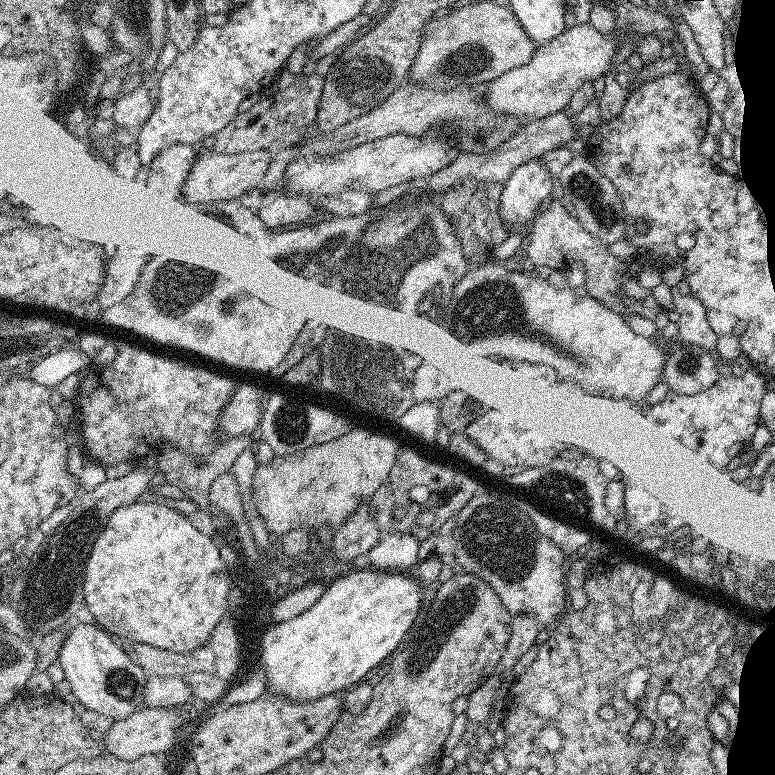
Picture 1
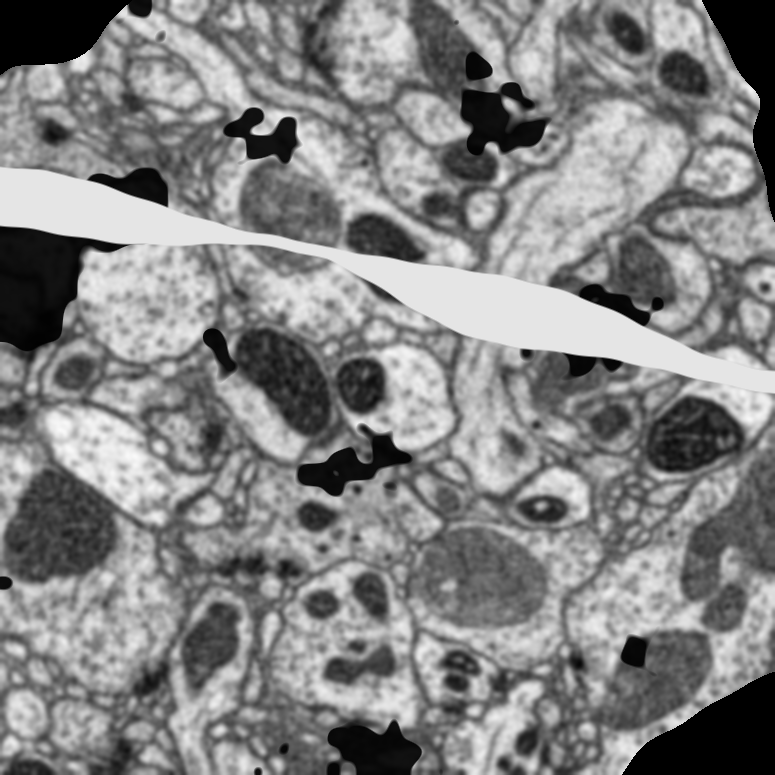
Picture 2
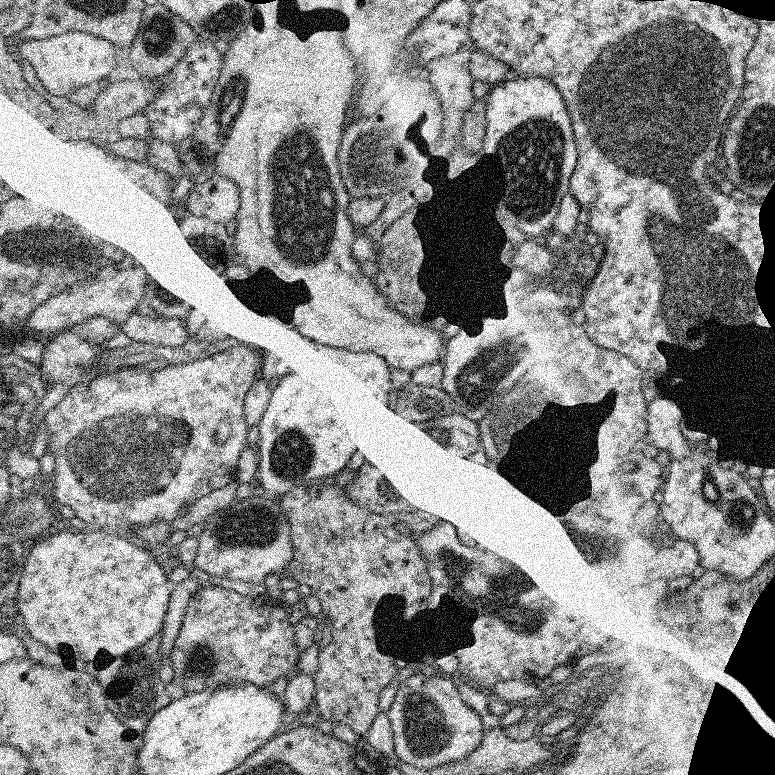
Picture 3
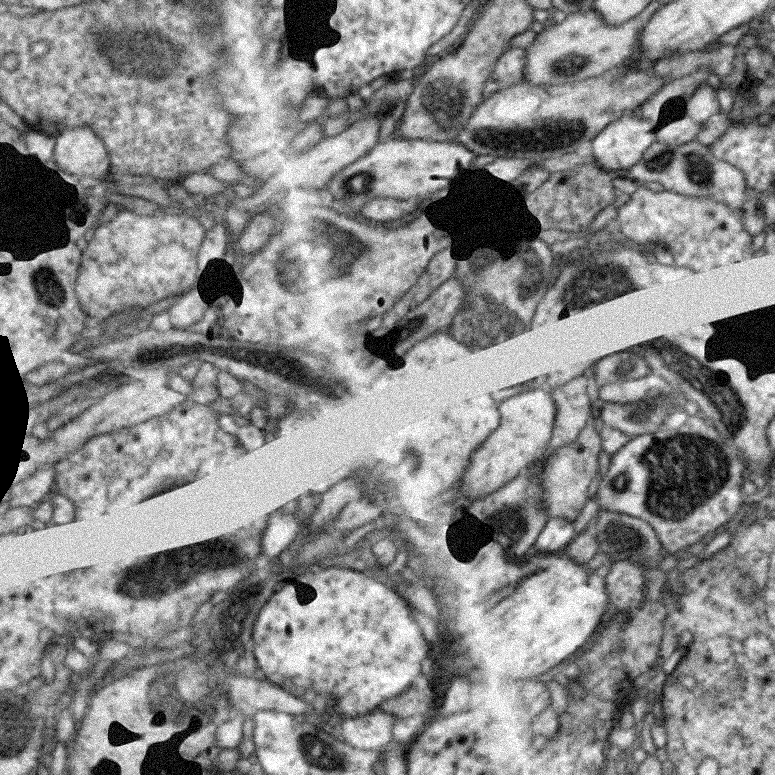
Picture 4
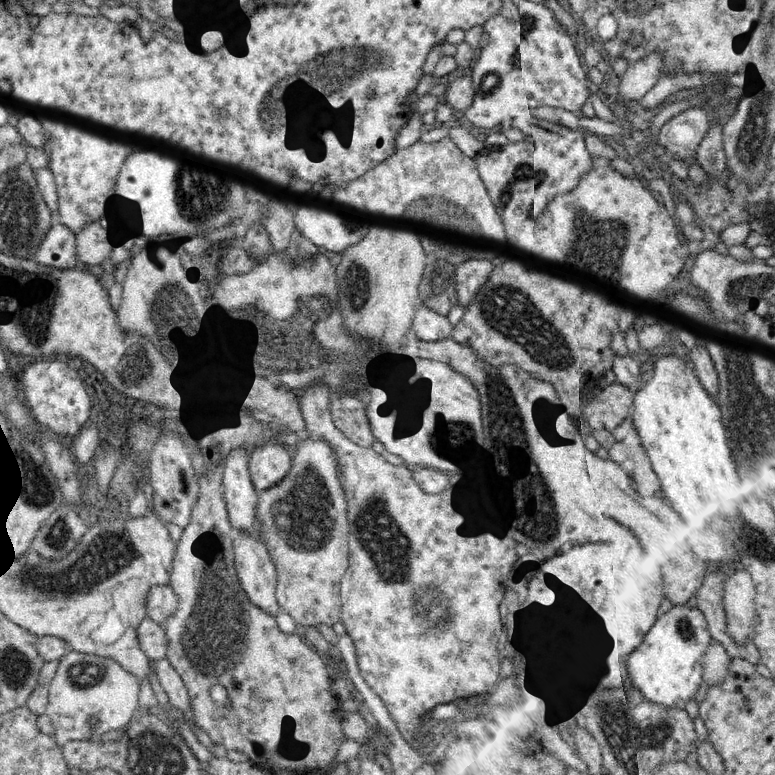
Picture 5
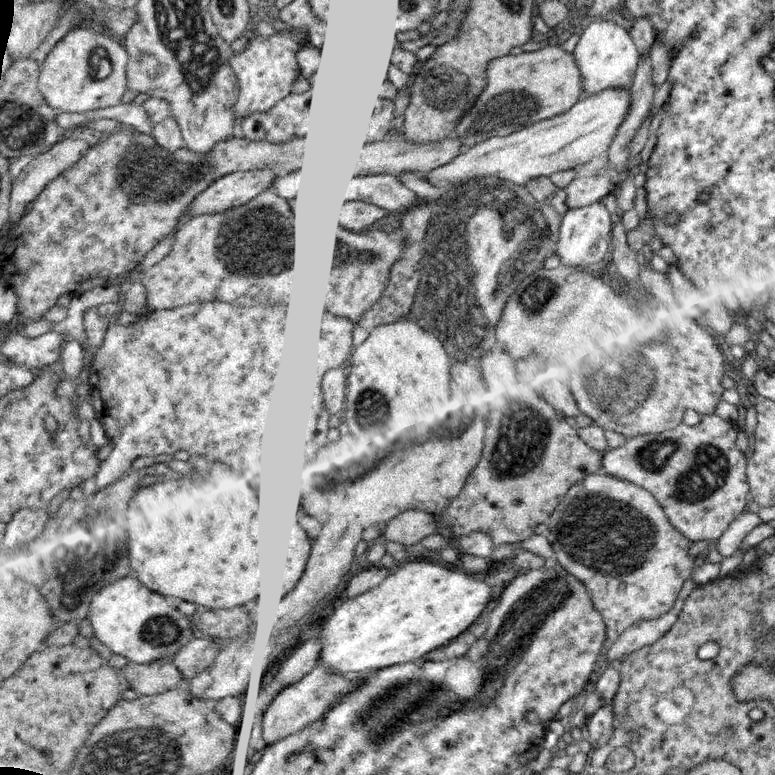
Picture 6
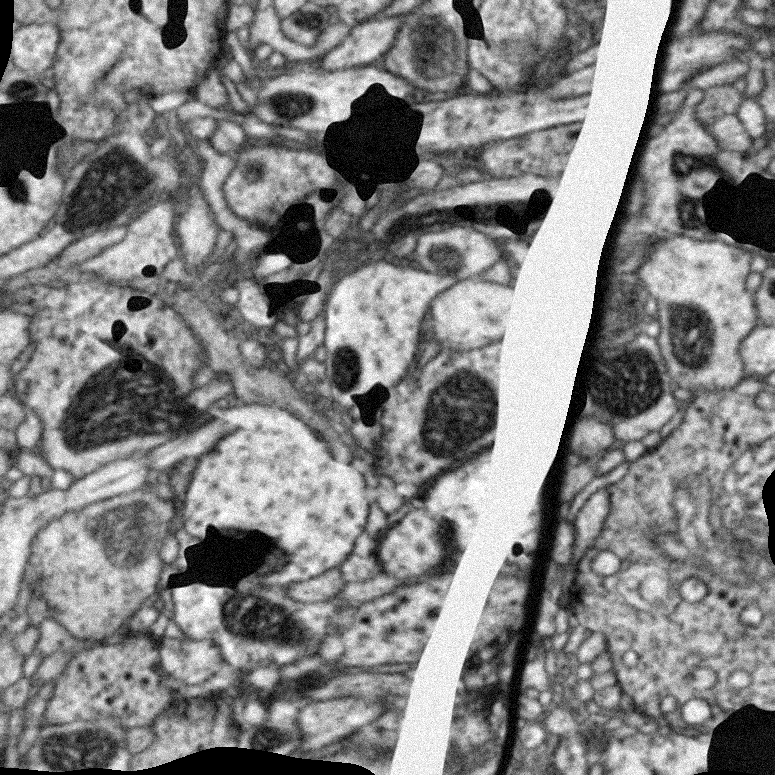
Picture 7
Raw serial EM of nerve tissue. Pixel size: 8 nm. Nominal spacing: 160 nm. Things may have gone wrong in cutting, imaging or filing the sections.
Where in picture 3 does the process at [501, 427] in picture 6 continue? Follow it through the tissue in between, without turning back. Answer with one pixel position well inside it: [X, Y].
[363, 569]

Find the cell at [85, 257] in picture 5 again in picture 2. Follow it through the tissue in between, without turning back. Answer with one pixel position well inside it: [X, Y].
[755, 317]

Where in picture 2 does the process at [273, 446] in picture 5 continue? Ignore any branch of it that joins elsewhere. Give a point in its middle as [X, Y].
[481, 208]

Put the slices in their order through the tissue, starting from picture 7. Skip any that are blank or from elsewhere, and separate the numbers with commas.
7, 4, 1, 6, 5, 2, 3

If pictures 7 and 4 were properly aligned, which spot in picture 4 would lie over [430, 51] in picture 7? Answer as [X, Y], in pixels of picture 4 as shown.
[447, 123]

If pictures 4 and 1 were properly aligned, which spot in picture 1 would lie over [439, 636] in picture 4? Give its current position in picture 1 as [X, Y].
[268, 599]

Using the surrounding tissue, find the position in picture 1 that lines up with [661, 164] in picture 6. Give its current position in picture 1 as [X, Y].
[589, 154]

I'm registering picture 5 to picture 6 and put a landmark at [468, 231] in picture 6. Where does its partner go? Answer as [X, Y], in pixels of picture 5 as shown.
[291, 336]

